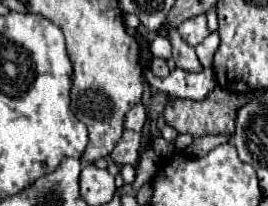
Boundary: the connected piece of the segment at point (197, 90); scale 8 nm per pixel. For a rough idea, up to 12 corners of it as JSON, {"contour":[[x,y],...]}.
{"contour":[[146,69],[144,78],[160,93],[204,99],[216,85],[212,69],[184,71],[166,78]]}

